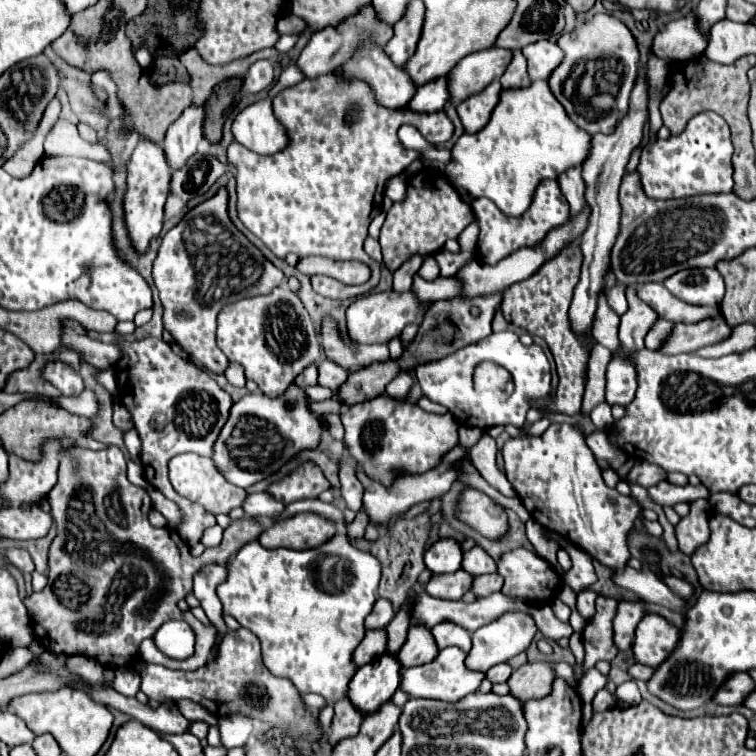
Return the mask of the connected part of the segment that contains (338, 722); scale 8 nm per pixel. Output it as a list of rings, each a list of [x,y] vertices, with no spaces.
[[[339,700],[335,704],[335,716],[331,722],[331,734],[329,734],[329,744],[335,746],[343,738],[351,738],[359,732],[359,724],[363,722],[363,714],[359,714],[351,702]]]

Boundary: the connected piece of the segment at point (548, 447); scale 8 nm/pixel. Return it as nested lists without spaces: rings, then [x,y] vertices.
[[[551,424],[541,436],[511,438],[501,448],[501,456],[505,462],[507,480],[513,484],[531,518],[535,518],[549,532],[557,532],[559,536],[571,540],[575,546],[597,558],[607,568],[623,568],[627,564],[627,534],[633,528],[633,522],[639,518],[643,506],[635,496],[623,496],[617,490],[605,486],[597,460],[585,444],[583,434],[577,426]]]

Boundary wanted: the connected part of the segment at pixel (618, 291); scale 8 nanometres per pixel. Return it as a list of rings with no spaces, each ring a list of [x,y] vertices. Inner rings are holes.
[[[615,285],[614,288],[605,292],[609,306],[619,316],[623,315],[628,310],[626,303],[625,288],[623,285]]]

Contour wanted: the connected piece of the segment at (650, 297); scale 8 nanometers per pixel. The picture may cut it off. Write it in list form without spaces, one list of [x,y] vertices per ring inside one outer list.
[[[647,284],[637,294],[645,304],[649,304],[657,312],[659,318],[669,322],[695,324],[721,314],[715,306],[693,306],[675,298],[663,284]]]

